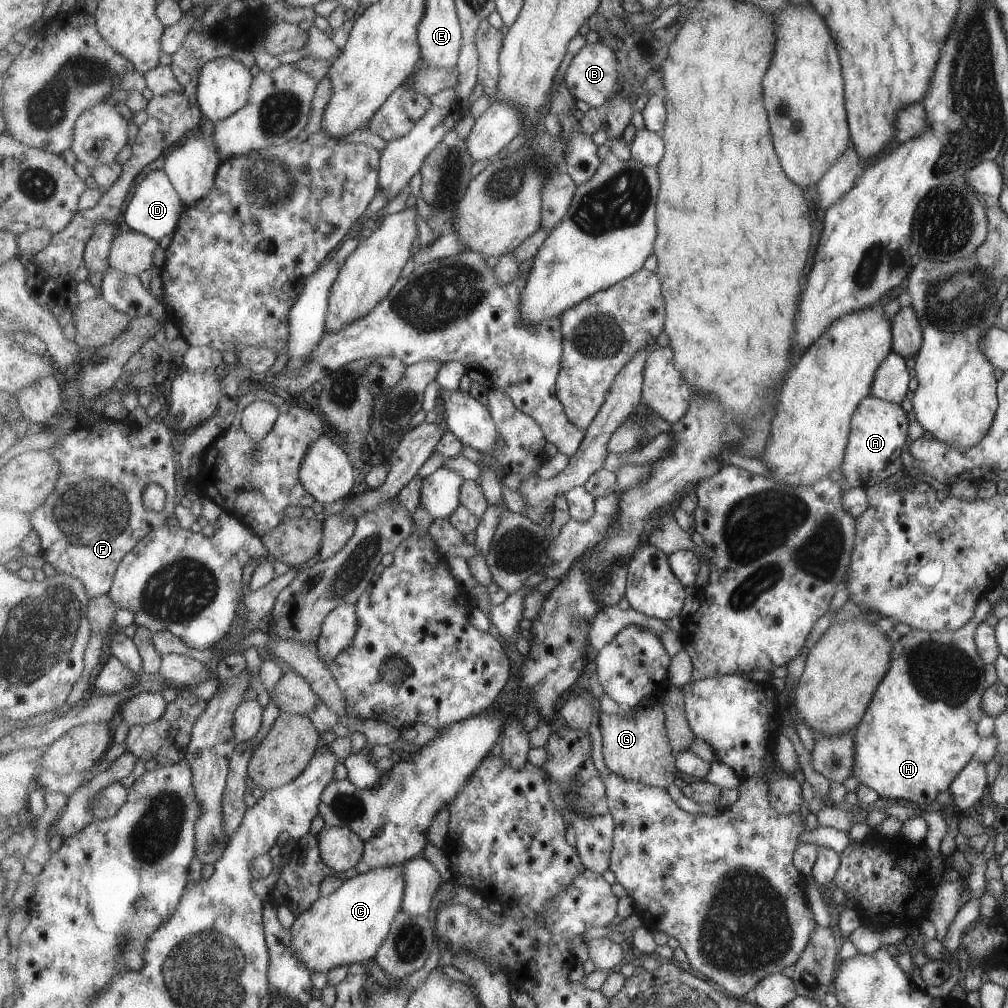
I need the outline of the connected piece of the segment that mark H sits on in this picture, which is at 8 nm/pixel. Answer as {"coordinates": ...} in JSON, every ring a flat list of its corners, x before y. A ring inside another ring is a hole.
{"coordinates":[[987,599,979,600,975,607,975,614,961,627,954,631,922,631,919,629,910,629,903,636,899,637,892,645,890,652,890,666,881,682,878,684,869,706,866,708,862,719,856,724,854,731,854,764,852,775,857,778,860,784,864,784,875,790,878,796,891,798,891,800,906,800,906,802,915,804,918,810,923,810,925,804,932,802,937,793,947,790,951,782,959,775,962,768,970,762,973,752,977,748,980,738,976,731,977,721,982,717,981,692,985,690,983,682,983,661,978,655,977,645,974,643,974,632,989,616,990,609]]}

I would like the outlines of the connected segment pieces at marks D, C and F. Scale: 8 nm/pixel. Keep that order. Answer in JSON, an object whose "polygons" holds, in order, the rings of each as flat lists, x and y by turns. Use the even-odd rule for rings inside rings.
{"polygons":[[[164,169,151,171,136,187,133,197,124,210,124,220,129,228,142,232,155,240,160,241,164,236,173,235,178,227,185,206,178,190,171,182,170,176]],[[404,865,380,868,347,879,334,893,317,898,314,906,295,918,290,929,298,956,317,973,375,959,402,910,405,894]],[[101,417,91,426,85,426,85,428,73,429,65,438,58,440,53,444,49,450,52,455,62,464,62,471,58,480,58,486,55,487,53,494,47,498,46,502,43,503,36,511,30,513,30,522,32,528,39,533,41,539,41,555,44,560,51,564,55,568,56,572,65,573,79,580,87,589,88,595,92,599,107,594,114,583,115,573,118,571,119,565,122,563,123,557,134,550,135,545,140,542,141,539,146,539,153,530,162,527,166,522,167,518,175,516,177,508,177,458,180,458,180,446,175,443,175,432,174,429,165,426,165,424,151,421,147,426,140,426,137,422,127,419,125,421,113,421,105,417],[157,483,166,492,166,502,162,511,156,512,145,508,143,504,143,494,145,494,145,488,149,484]]]}

